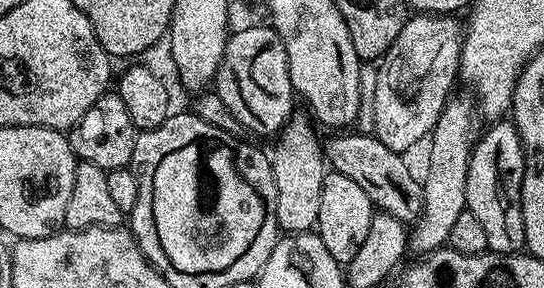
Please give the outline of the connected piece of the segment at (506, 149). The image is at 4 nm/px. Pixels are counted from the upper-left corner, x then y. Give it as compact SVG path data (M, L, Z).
M499 120L487 125L470 153L466 177L466 209L472 212L472 216L476 216L480 224L514 222L515 227L521 228L524 224L522 185L525 171L526 147L522 145L513 121Z

